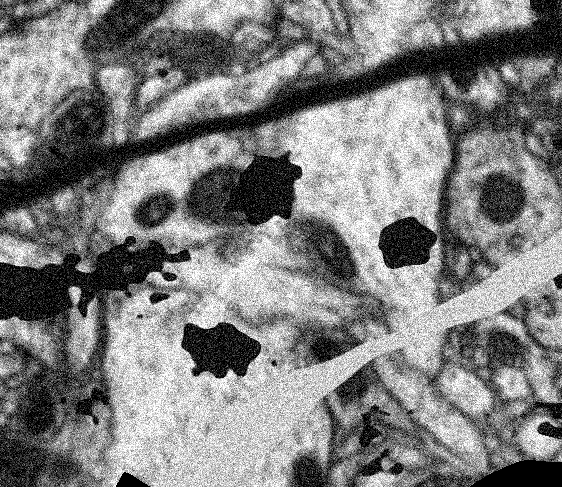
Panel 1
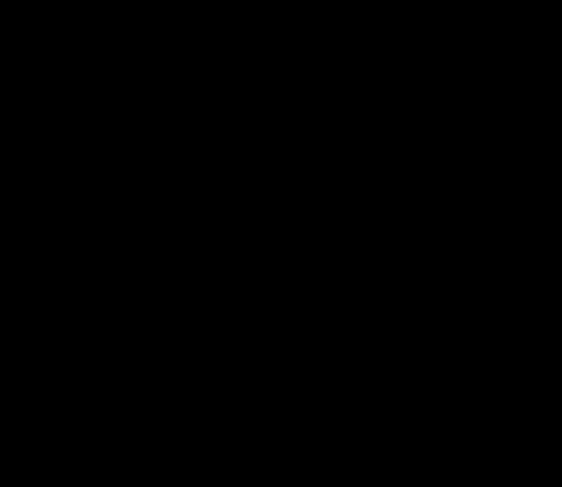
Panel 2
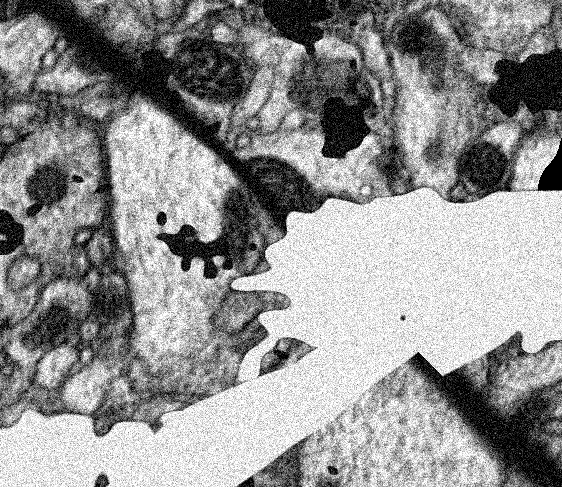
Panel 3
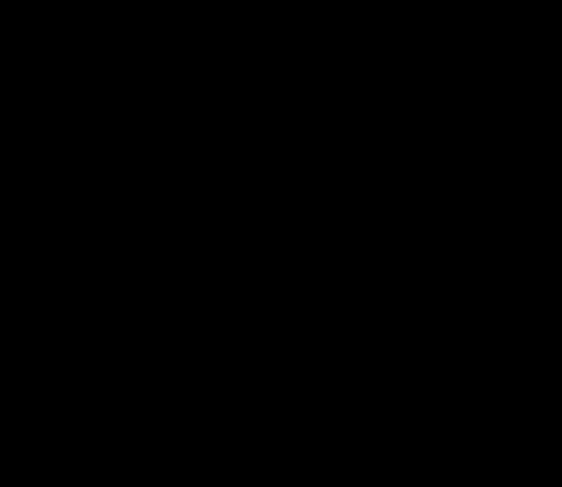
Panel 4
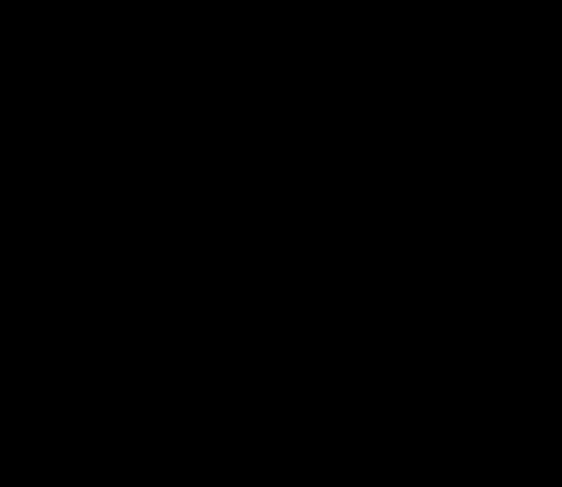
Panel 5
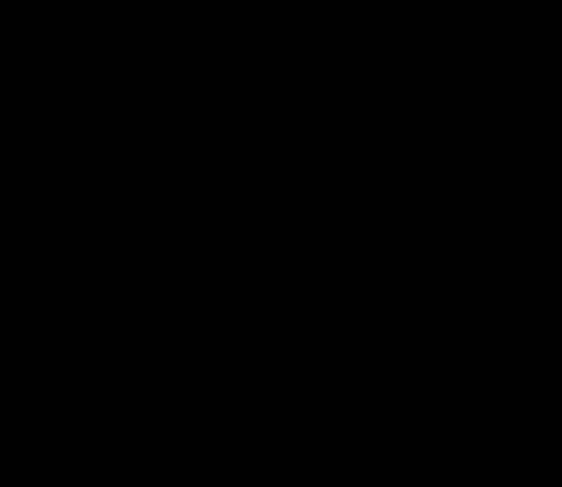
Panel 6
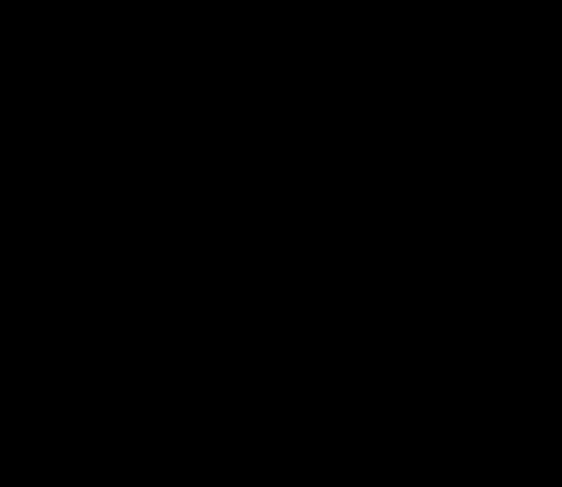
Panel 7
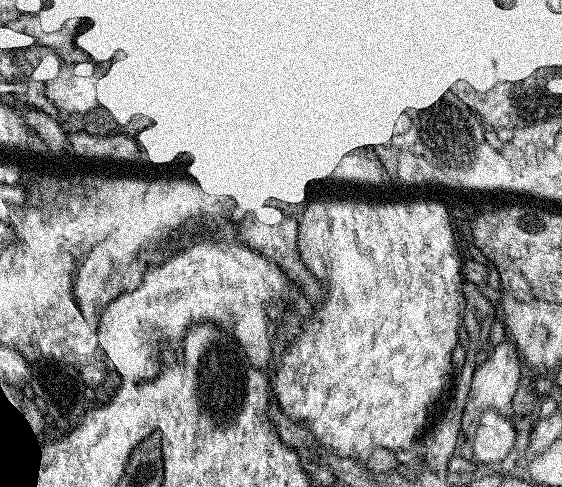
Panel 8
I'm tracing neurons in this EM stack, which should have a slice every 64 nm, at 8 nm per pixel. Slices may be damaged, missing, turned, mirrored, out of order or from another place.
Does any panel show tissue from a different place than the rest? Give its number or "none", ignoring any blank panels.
none

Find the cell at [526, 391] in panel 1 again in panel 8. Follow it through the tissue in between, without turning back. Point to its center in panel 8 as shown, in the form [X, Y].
[496, 383]

